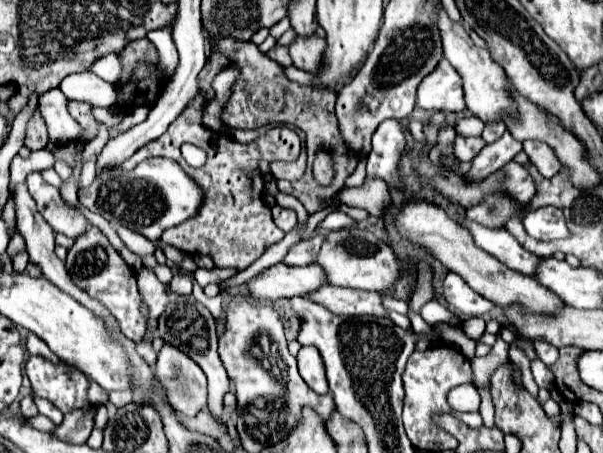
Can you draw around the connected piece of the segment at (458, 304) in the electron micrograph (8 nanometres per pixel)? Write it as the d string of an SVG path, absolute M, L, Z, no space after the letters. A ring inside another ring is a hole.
M451 271L445 277L443 295L445 295L447 303L449 303L449 309L453 309L455 313L459 313L463 317L487 315L495 307L489 299L485 299L483 295L479 295L477 291L473 291L463 281L463 277L459 277L457 273L451 273Z

